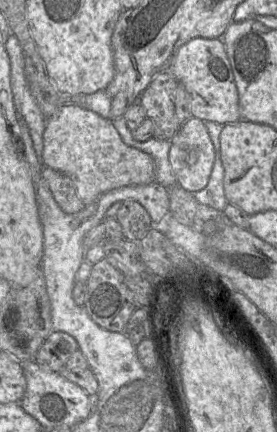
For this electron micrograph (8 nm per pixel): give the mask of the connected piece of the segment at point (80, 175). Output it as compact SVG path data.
M62 104L56 113L46 120L42 165L67 175L73 181L78 196L85 205L93 203L110 190L132 185L147 185L156 181L155 163L149 154L126 145L114 127L112 119L103 118L78 104Z

